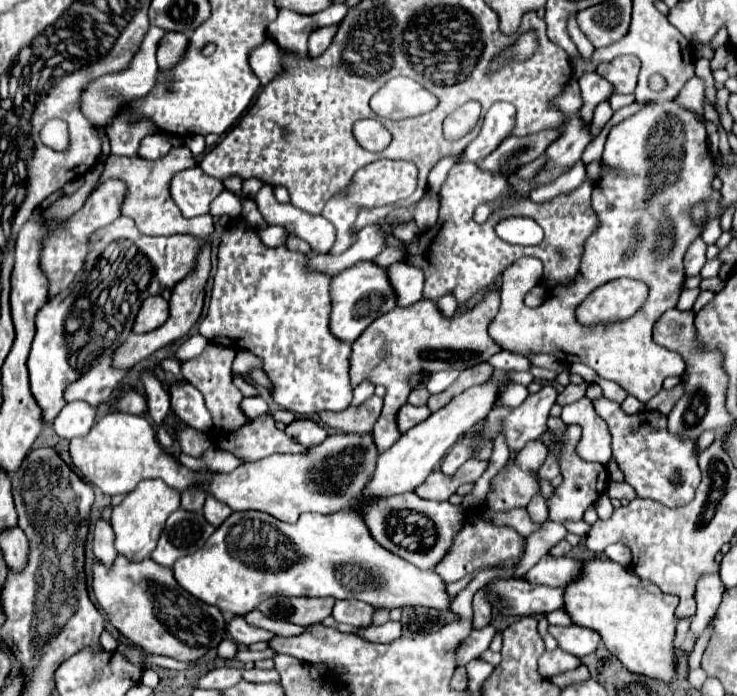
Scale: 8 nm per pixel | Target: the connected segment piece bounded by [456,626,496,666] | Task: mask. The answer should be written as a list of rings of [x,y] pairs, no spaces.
[[[486,626],[486,628],[480,628],[480,630],[474,628],[470,632],[470,636],[462,642],[460,650],[456,650],[456,664],[466,666],[470,660],[478,658],[490,646],[494,632],[496,632],[494,626]]]

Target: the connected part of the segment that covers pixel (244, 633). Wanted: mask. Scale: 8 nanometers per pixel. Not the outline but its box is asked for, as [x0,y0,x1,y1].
[226,616,274,644]

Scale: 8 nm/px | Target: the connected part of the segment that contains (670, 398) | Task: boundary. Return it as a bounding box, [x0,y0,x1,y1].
[646,386,682,414]

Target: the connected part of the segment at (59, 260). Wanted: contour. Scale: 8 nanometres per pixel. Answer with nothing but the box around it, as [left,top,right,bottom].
[42,180,126,296]

